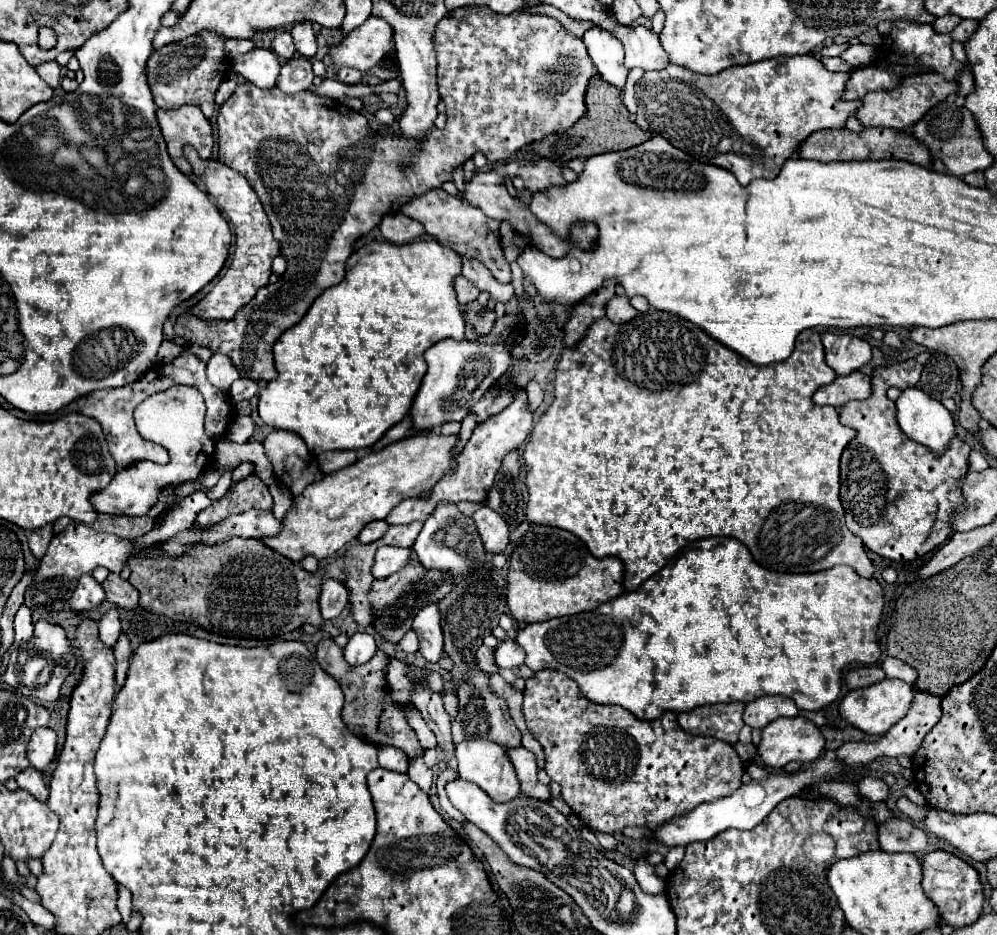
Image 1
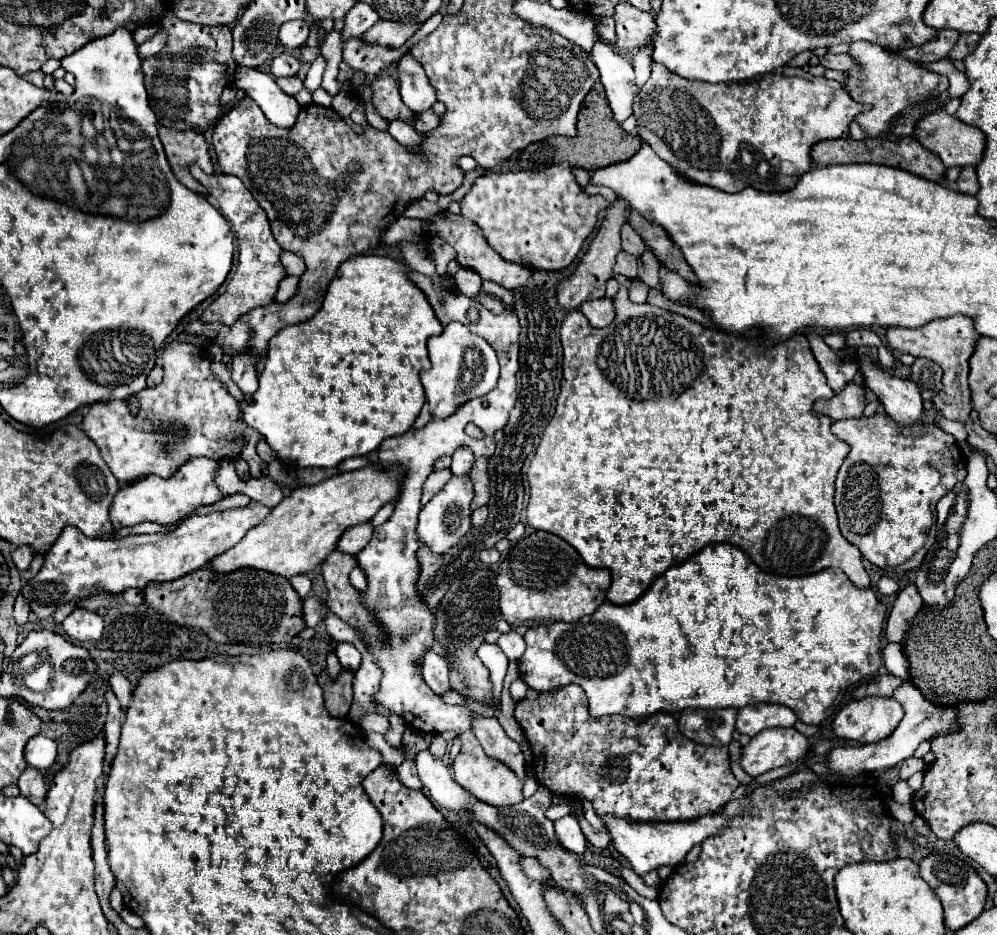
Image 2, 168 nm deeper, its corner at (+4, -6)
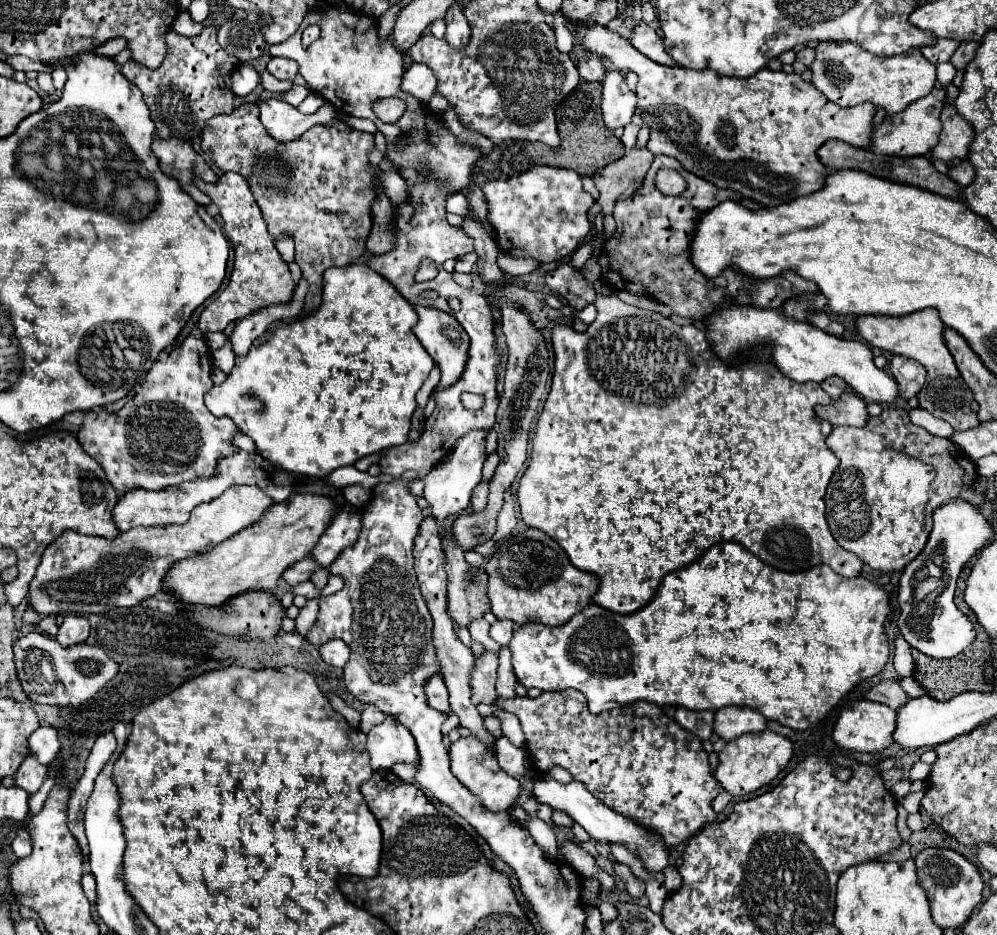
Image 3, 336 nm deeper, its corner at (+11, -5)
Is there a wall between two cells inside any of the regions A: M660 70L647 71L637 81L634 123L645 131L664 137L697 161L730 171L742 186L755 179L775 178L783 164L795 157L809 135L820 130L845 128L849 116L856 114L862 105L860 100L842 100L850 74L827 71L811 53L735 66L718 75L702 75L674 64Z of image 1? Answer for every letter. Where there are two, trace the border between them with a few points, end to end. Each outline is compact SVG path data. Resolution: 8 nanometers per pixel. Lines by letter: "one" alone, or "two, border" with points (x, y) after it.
A: one

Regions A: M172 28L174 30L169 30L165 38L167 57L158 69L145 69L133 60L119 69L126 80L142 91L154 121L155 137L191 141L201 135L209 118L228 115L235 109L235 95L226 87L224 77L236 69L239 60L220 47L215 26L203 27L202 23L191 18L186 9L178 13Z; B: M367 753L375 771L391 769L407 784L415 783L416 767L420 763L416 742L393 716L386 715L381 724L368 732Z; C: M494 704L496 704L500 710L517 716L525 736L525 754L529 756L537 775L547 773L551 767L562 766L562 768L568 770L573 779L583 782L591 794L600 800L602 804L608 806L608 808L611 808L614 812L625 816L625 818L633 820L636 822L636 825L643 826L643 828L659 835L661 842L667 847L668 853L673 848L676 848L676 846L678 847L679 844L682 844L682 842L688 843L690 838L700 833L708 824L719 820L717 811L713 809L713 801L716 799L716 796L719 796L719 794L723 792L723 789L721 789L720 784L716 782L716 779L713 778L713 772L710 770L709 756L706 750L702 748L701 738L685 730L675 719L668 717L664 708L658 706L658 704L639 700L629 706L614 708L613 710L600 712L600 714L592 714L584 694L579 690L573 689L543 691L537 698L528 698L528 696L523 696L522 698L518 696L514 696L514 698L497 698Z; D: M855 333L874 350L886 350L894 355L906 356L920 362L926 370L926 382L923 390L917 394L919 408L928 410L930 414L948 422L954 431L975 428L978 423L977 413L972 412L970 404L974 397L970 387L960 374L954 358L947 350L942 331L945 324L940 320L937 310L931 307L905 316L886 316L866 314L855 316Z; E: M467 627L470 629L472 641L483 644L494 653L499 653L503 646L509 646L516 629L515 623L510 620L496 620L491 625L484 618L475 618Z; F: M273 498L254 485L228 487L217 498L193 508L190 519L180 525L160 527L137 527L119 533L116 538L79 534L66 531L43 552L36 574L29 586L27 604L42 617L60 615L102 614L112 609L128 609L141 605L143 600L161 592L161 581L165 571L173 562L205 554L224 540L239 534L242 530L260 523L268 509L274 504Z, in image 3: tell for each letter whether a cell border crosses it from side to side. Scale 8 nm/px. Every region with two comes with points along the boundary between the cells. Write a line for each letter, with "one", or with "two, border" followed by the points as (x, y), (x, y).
A: two, border (203, 27), (198, 34), (193, 36), (182, 35), (174, 29)
B: two, border (417, 766), (400, 761), (396, 762), (391, 768)
C: one
D: one
E: two, border (491, 625), (488, 628), (488, 634), (501, 646)
F: one

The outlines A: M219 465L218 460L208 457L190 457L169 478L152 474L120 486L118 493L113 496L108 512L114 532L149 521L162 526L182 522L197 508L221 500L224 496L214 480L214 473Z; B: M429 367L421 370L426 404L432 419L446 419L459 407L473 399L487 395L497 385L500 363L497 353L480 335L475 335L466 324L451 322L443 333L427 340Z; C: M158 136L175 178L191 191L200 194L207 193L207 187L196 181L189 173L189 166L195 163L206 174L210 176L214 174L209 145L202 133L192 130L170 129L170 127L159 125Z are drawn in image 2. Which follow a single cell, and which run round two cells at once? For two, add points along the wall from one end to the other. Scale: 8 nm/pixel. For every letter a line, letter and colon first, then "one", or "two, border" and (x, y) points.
A: one
B: one
C: one

